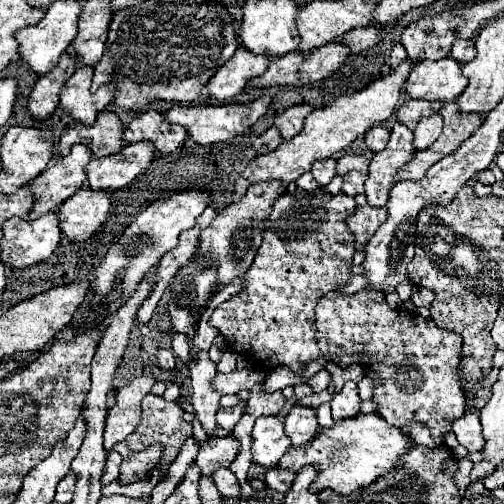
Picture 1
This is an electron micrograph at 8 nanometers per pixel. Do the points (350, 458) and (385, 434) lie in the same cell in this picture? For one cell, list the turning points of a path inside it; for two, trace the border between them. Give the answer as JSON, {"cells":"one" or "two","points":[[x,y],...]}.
{"cells":"one","points":[[361,448],[379,442]]}

